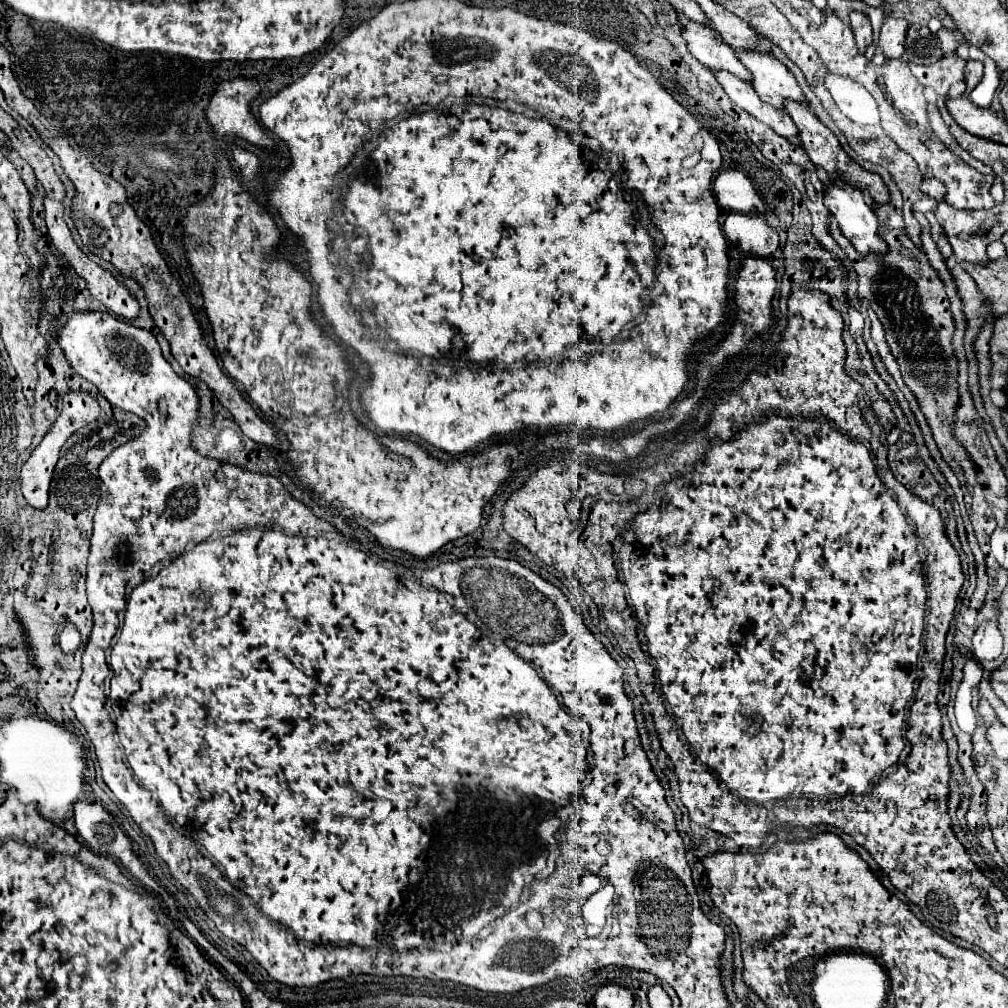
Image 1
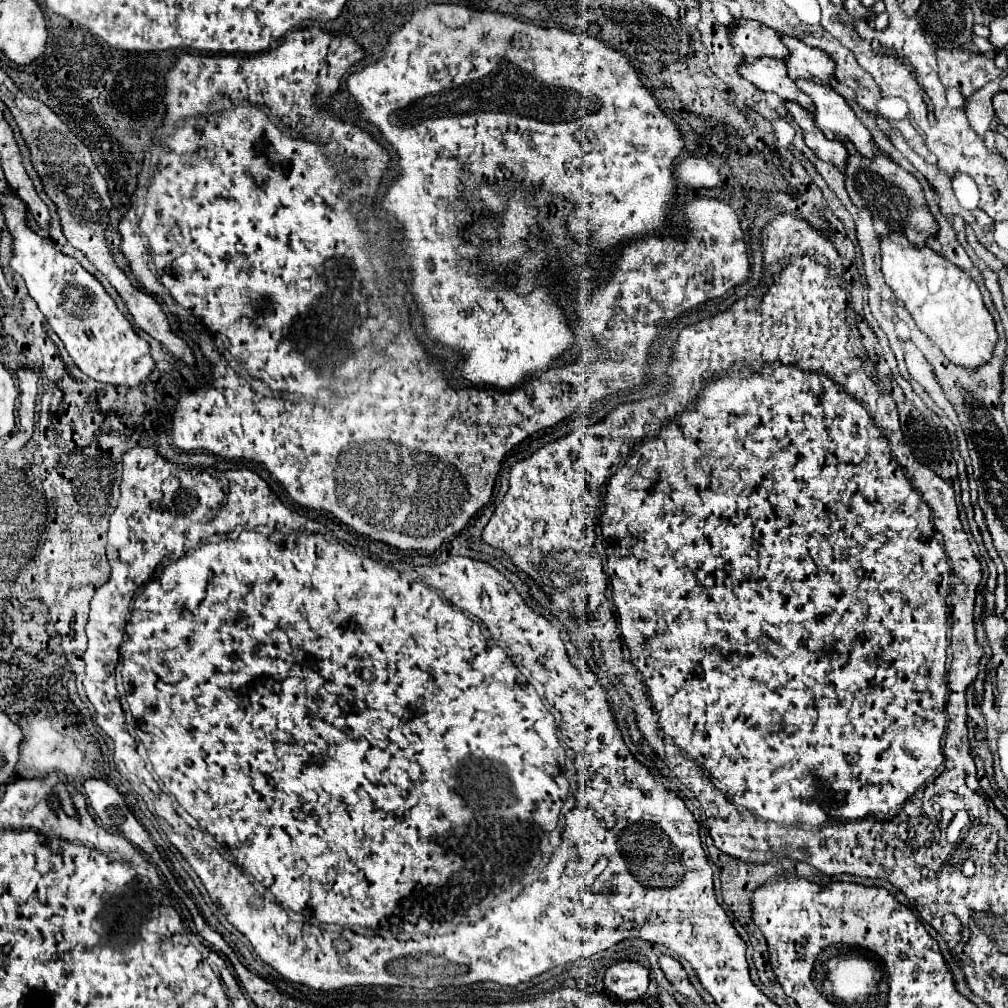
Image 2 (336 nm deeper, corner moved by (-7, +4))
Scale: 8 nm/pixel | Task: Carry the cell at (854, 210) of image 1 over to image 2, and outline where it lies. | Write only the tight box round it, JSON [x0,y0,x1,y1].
[879,231,997,369]

